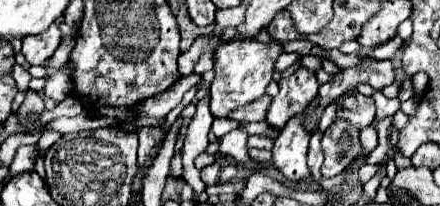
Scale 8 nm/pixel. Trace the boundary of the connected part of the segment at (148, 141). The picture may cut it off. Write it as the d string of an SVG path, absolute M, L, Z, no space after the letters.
M141 128L137 134L139 134L139 166L143 168L143 164L149 160L151 148L161 140L163 130L161 128Z

